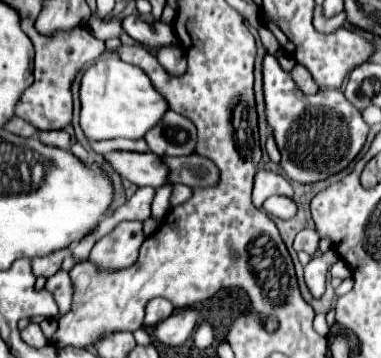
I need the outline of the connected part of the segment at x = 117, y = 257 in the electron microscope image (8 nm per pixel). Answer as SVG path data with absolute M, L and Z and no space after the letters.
M120 222L112 232L94 244L88 262L100 272L130 268L138 258L138 248L142 242L144 232L140 222Z

